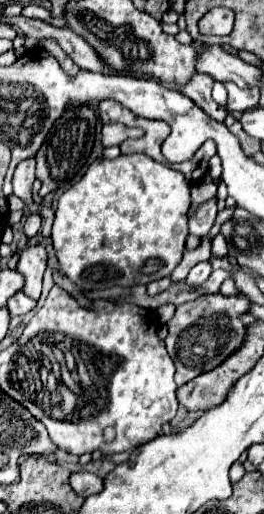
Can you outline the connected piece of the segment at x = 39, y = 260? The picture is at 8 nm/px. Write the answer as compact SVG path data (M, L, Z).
M43 245L27 247L27 249L21 253L17 271L25 277L23 293L29 295L29 297L35 299L35 301L37 301L39 295L41 295L41 279L43 279L45 267L47 267L47 253L45 253L45 247L43 247Z

